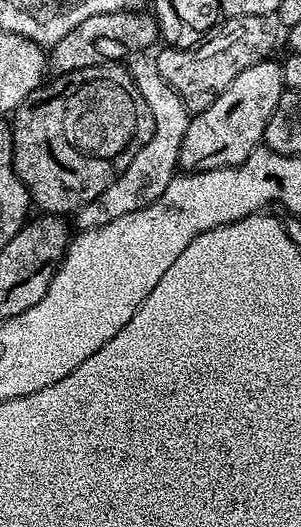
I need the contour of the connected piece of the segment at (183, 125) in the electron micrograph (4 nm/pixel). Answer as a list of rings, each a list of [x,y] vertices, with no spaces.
[[[138,54],[128,57],[127,67],[139,94],[143,94],[143,102],[147,102],[147,110],[151,110],[153,119],[153,133],[151,142],[131,158],[129,165],[118,172],[117,180],[95,202],[83,206],[80,212],[76,213],[77,228],[84,230],[87,228],[98,228],[107,226],[107,222],[115,222],[115,218],[123,218],[123,214],[135,214],[135,210],[143,210],[178,175],[179,150],[183,146],[183,134],[187,134],[187,126],[191,119],[188,106],[175,94],[175,90],[165,81],[163,74],[159,74],[159,66],[156,59],[149,54]]]

